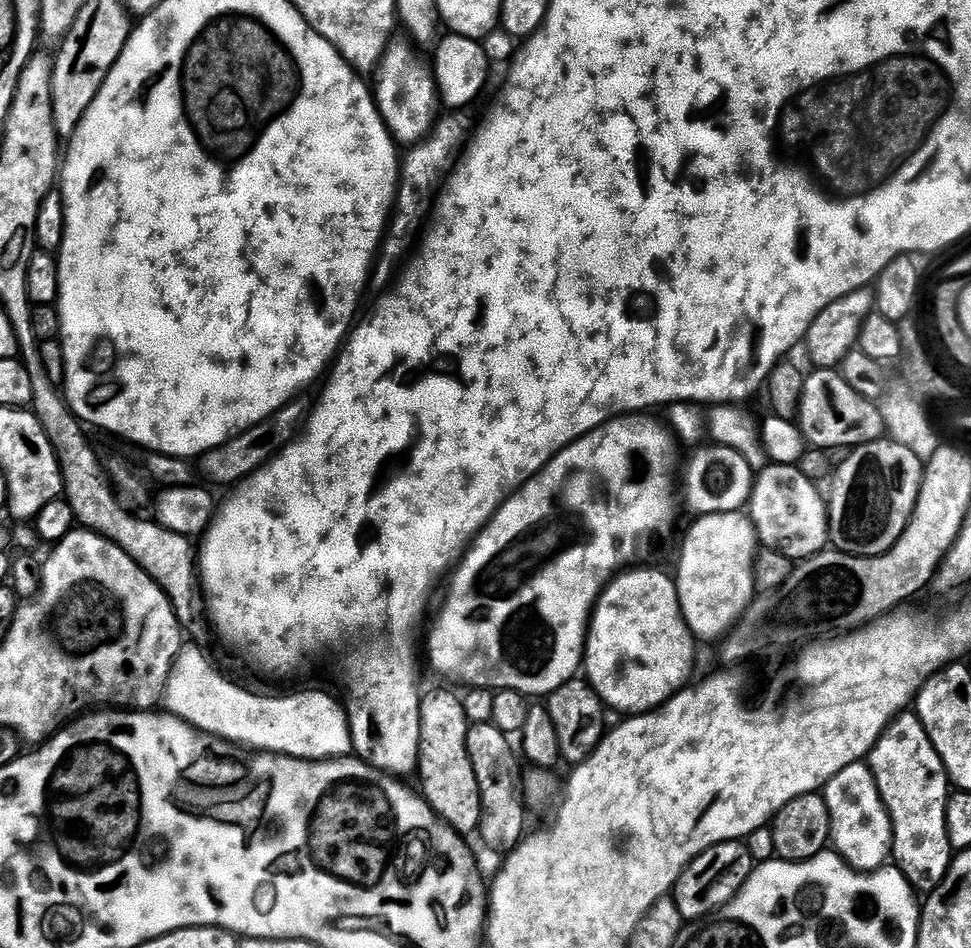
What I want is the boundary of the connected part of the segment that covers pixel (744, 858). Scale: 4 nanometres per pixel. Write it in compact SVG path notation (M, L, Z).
M723 840L710 850L698 854L688 863L674 889L674 899L685 921L695 922L711 916L726 906L742 890L746 878L754 867L754 861L747 843L739 840Z

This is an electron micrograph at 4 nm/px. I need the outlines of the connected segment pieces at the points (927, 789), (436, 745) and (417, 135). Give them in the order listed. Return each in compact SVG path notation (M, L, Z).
M905 710L889 724L888 729L881 734L880 741L868 753L866 763L872 769L882 802L886 806L889 818L892 819L891 859L895 867L904 873L904 877L917 893L933 892L946 878L954 855L946 830L946 806L950 795L950 781L942 766L942 758L938 758L938 750L934 750L934 742L930 742L930 734L926 734L915 711Z
M444 688L423 693L420 701L418 788L432 811L465 838L479 829L482 818L478 778L474 778L474 765L470 763L470 754L466 750L469 727L464 701L459 695L455 696Z
M393 39L374 69L376 108L392 139L400 146L415 146L425 140L437 127L436 107L441 107L433 65L420 57L417 45L411 39Z

